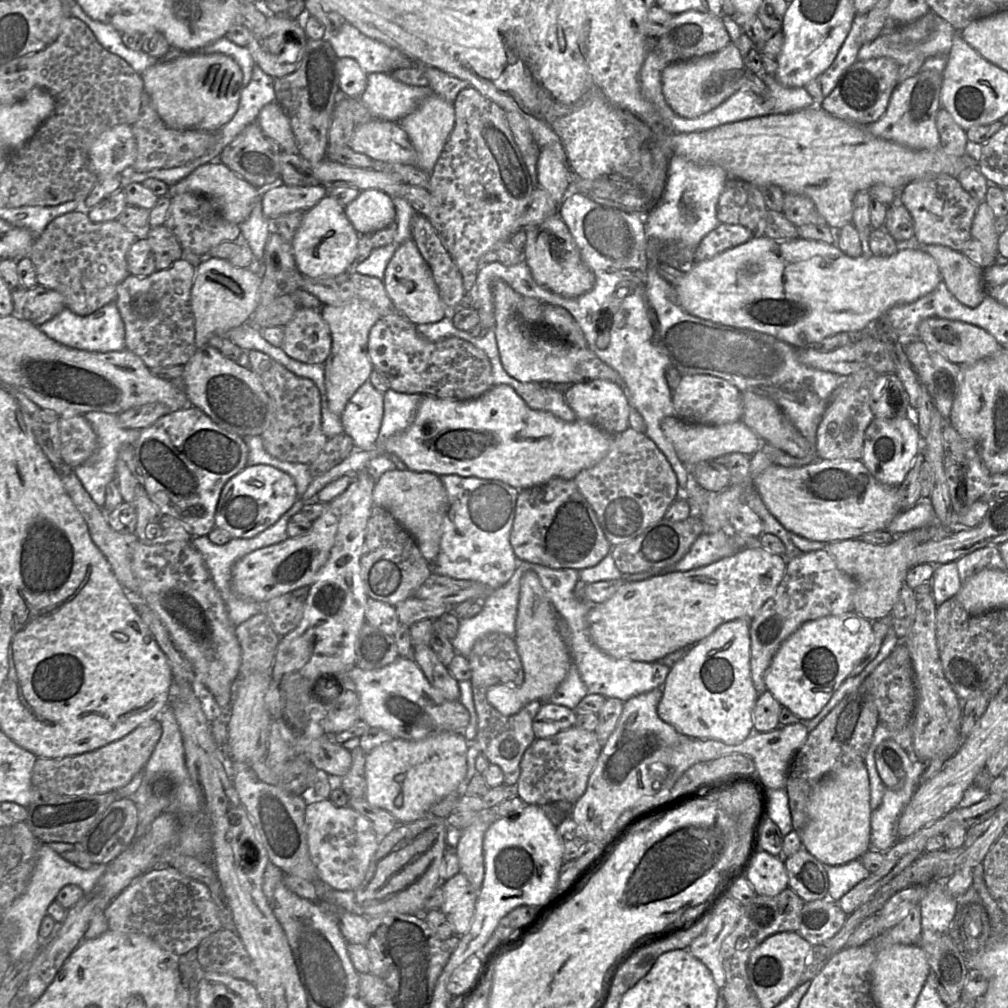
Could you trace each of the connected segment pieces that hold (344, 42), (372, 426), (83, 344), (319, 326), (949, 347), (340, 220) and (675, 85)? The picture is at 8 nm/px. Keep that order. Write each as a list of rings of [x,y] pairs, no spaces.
[[[348,21],[341,26],[340,30],[335,35],[327,34],[327,30],[325,30],[323,39],[330,42],[339,58],[351,57],[355,59],[367,74],[374,72],[392,73],[399,68],[408,68],[415,65],[419,65],[419,68],[422,68],[420,70],[423,70],[420,62],[414,61],[415,63],[412,63],[400,50],[391,48],[385,43],[363,34]]]
[[[367,380],[347,403],[341,415],[343,433],[351,437],[357,450],[370,451],[375,449],[383,419],[384,393],[376,390]]]
[[[114,302],[87,316],[77,315],[65,308],[54,318],[37,327],[50,339],[70,348],[102,353],[126,349],[124,323]]]
[[[299,307],[283,327],[281,349],[292,359],[306,364],[324,364],[332,347],[329,325],[319,309]]]
[[[926,318],[918,325],[918,338],[949,361],[968,366],[996,354],[1002,347],[986,330],[961,321]]]
[[[329,194],[304,213],[292,246],[298,270],[304,277],[337,276],[349,269],[356,257],[360,234],[345,214],[345,207]]]
[[[732,42],[718,52],[667,65],[661,80],[666,103],[683,118],[696,118],[711,111],[740,89],[759,96],[766,95],[768,89],[756,74],[746,68],[744,58]]]

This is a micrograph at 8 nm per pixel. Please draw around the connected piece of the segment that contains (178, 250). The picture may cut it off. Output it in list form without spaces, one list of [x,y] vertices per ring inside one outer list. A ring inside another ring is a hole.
[[[165,225],[150,227],[146,238],[155,256],[158,271],[170,268],[183,258],[183,248],[174,233]]]

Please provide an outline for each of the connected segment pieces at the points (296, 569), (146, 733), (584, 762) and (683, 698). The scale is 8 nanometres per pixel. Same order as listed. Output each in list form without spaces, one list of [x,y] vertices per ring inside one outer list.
[[[352,481],[348,488],[334,499],[327,511],[316,521],[304,535],[268,547],[257,549],[242,559],[233,567],[231,587],[240,597],[265,604],[272,598],[291,593],[292,591],[310,587],[319,570],[329,558],[334,545],[339,521],[349,508],[349,499],[357,489],[357,482]]]
[[[153,719],[123,738],[97,750],[61,759],[37,758],[31,776],[35,787],[62,796],[81,796],[115,791],[127,785],[148,762],[162,734],[159,719]]]
[[[577,726],[570,727],[558,734],[536,739],[521,759],[521,773],[517,782],[518,797],[527,805],[543,806],[557,801],[574,804],[586,791],[588,780],[601,753],[595,731]]]
[[[737,619],[720,625],[704,640],[691,646],[686,655],[672,666],[657,706],[657,713],[663,721],[690,738],[712,739],[726,744],[738,744],[754,732],[753,710],[759,694],[750,670],[750,621]]]

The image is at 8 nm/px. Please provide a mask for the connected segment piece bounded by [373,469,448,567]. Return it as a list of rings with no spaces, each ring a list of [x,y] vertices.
[[[390,470],[375,484],[374,506],[388,510],[398,523],[415,539],[422,555],[433,567],[440,552],[442,524],[448,507],[448,498],[440,476],[430,472]]]

